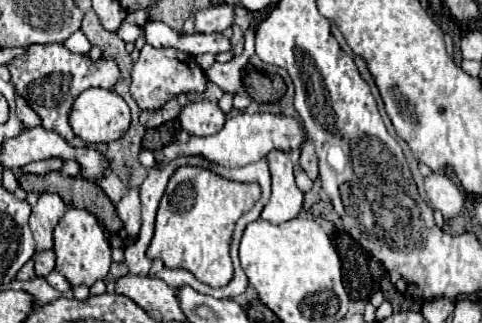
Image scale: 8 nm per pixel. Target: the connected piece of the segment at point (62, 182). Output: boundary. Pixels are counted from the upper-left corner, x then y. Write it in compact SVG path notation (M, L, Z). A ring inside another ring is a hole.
M53 171L49 175L21 175L19 185L27 193L57 193L65 205L91 211L111 233L123 229L123 221L119 219L115 205L93 181L83 181L83 177L63 177L59 171Z

